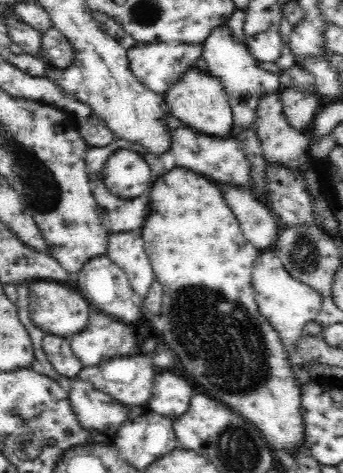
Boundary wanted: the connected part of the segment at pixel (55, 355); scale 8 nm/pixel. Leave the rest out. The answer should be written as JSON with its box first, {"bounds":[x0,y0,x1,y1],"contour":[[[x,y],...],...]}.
{"bounds":[42,334,84,379],"contour":[[[46,334],[42,348],[53,368],[63,377],[73,379],[84,367],[74,356],[68,338]]]}

